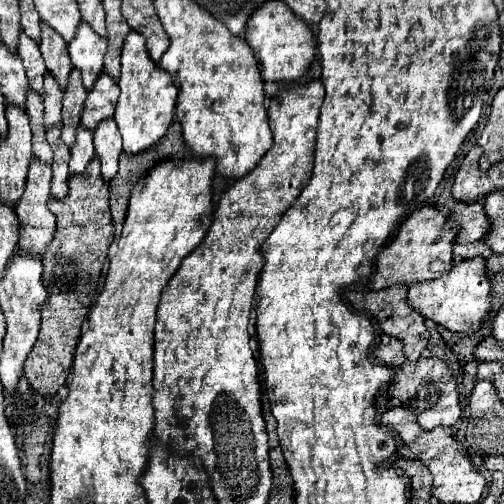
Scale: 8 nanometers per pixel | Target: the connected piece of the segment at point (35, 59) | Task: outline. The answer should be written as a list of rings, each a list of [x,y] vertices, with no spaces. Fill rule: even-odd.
[[[20,34],[20,44],[18,44],[18,56],[24,62],[26,68],[26,76],[30,82],[30,88],[36,90],[40,96],[44,94],[44,74],[46,74],[46,66],[40,54],[38,44],[34,44],[34,40],[30,40],[26,34]]]

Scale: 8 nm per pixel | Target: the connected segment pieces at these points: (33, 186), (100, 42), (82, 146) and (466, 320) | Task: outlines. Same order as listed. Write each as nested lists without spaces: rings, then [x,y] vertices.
[[[32,160],[28,178],[26,178],[26,188],[24,196],[20,198],[20,204],[16,206],[16,216],[20,220],[20,252],[32,254],[32,256],[42,256],[48,250],[48,244],[52,244],[52,236],[56,234],[56,220],[54,214],[48,210],[48,196],[50,196],[50,178],[52,170],[46,164],[40,164],[38,160]]]
[[[82,22],[76,32],[76,38],[68,44],[68,52],[70,52],[74,68],[78,68],[82,74],[84,88],[90,92],[98,76],[102,74],[106,40],[100,38],[86,22]]]
[[[78,128],[76,132],[76,144],[72,146],[70,156],[70,172],[80,174],[86,170],[88,162],[94,158],[94,146],[92,146],[92,132],[86,128]]]
[[[482,256],[472,260],[462,260],[454,264],[448,274],[436,280],[416,282],[408,288],[408,302],[426,318],[452,332],[476,332],[490,316],[492,306],[492,284],[486,274],[486,260]]]

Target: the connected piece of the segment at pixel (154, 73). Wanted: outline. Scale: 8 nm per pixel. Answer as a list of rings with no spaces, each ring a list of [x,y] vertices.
[[[130,32],[124,40],[122,48],[122,76],[118,82],[122,94],[116,104],[114,120],[118,124],[118,130],[122,134],[122,146],[126,154],[138,154],[154,146],[170,128],[174,118],[174,106],[178,90],[170,78],[168,72],[164,72],[160,66],[156,66],[148,52],[146,52],[146,40],[144,36]]]

